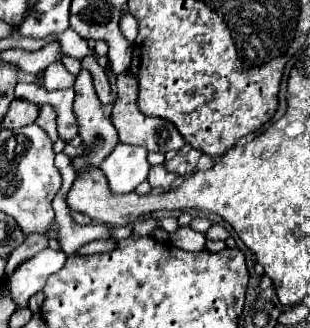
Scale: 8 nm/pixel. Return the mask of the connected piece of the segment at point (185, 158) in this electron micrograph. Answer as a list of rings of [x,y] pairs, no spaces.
[[[191,147],[191,149],[183,151],[183,153],[177,153],[171,161],[167,161],[167,163],[165,163],[165,169],[171,171],[171,173],[175,173],[175,175],[187,177],[187,175],[195,169],[199,157],[201,157],[201,151]]]

